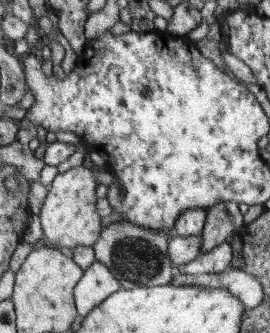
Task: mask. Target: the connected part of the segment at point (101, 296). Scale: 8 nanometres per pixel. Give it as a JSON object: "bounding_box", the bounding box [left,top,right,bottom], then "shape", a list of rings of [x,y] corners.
{"bounding_box":[74,261,120,316],"shape":[[[93,261],[84,269],[83,279],[76,285],[74,297],[80,314],[86,316],[93,307],[102,303],[120,288],[115,275],[101,263]]]}

